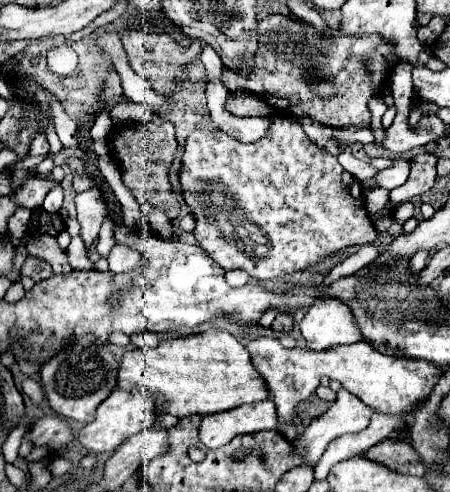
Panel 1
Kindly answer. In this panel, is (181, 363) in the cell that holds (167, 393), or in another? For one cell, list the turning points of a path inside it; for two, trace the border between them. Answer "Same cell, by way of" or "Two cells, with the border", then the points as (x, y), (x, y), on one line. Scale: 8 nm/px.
Same cell, by way of (174, 375)

